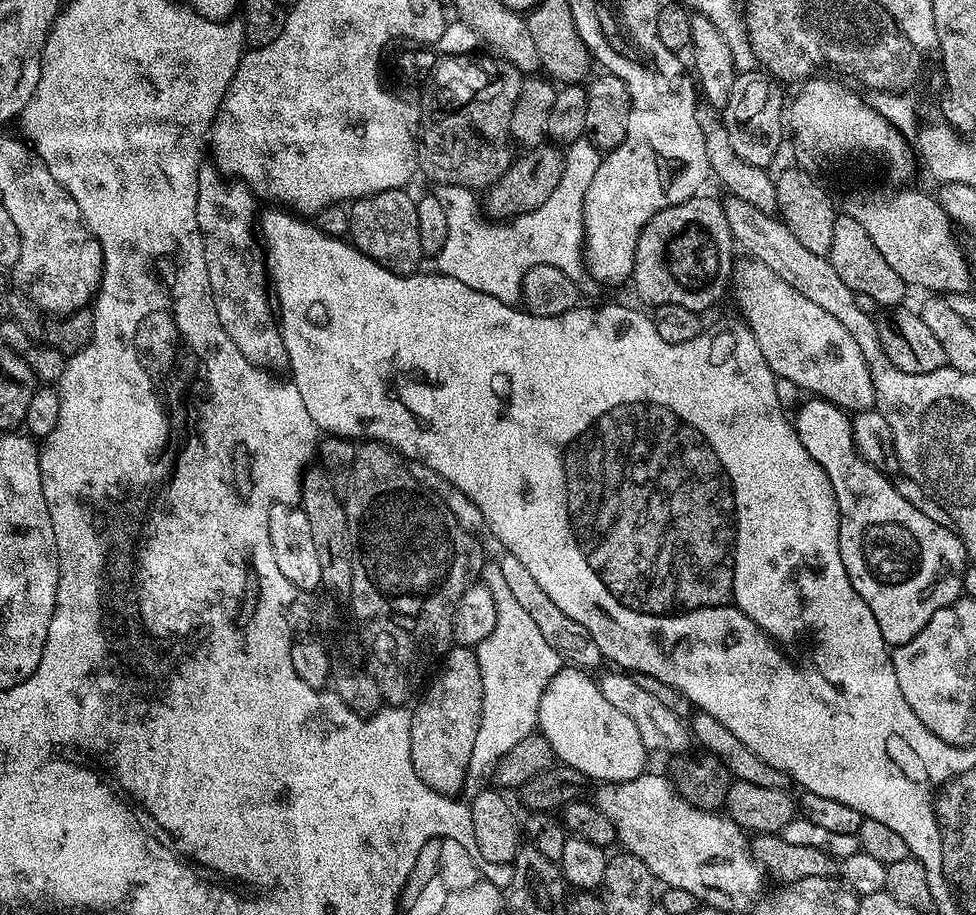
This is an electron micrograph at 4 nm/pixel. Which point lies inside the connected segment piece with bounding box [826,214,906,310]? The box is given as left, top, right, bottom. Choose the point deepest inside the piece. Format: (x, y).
(852, 252)

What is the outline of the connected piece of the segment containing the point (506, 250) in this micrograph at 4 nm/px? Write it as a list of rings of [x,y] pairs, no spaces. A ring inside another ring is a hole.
[[[581,138],[567,145],[563,153],[562,182],[558,182],[554,194],[550,194],[538,210],[513,216],[510,222],[493,222],[486,218],[481,201],[471,188],[435,185],[434,195],[446,213],[446,242],[442,242],[442,250],[434,258],[435,271],[470,286],[470,290],[490,294],[490,298],[513,306],[521,303],[522,282],[534,266],[558,266],[562,274],[574,281],[583,281],[586,276],[584,203],[602,152],[591,140]]]

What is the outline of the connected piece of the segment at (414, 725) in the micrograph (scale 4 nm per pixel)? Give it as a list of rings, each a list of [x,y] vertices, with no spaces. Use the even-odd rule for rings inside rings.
[[[460,645],[450,648],[419,700],[416,709],[410,712],[412,765],[423,784],[443,796],[457,797],[473,765],[474,741],[482,710],[482,674],[475,649]]]

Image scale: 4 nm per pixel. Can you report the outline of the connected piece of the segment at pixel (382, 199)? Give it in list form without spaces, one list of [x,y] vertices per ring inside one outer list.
[[[404,188],[382,190],[355,201],[348,213],[348,232],[356,249],[399,276],[413,275],[419,269],[416,267],[420,260],[425,259],[422,241],[418,239],[416,200]]]

